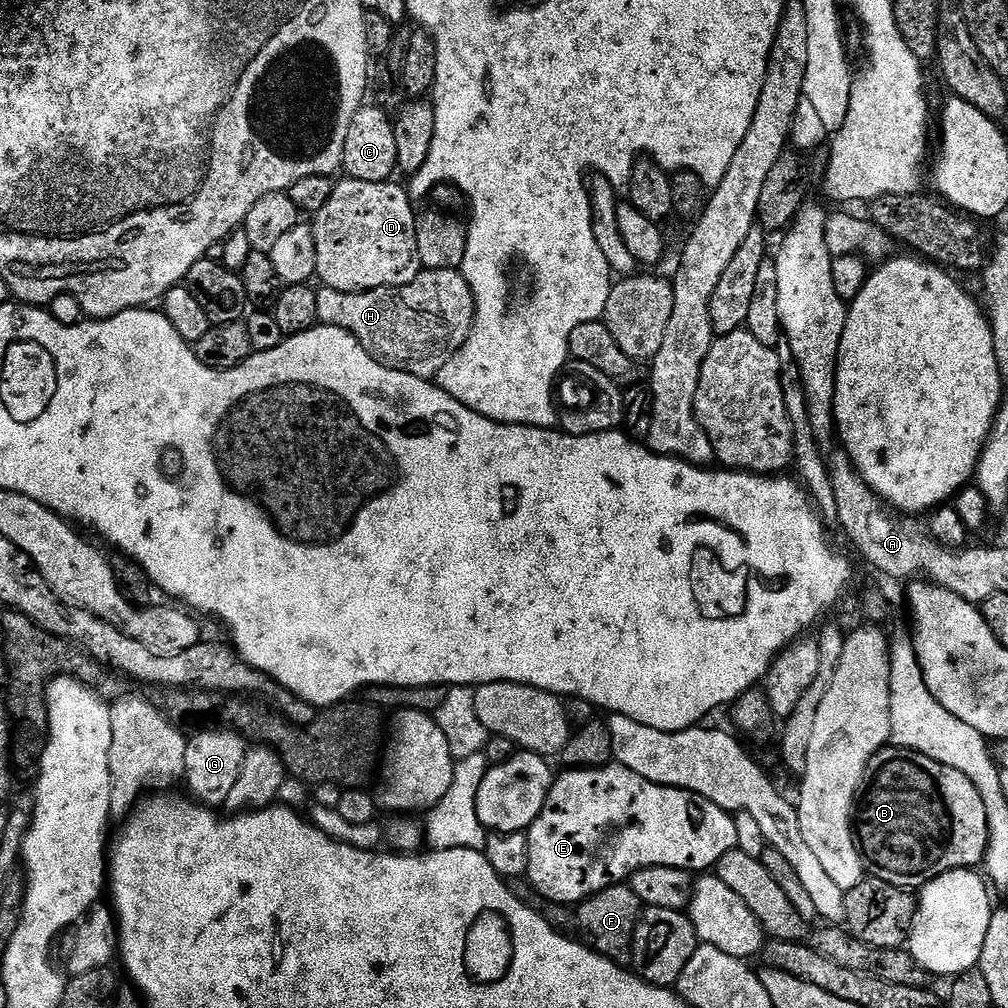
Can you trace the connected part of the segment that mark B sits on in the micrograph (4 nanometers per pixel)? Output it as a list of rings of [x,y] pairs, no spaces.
[[[885,746],[866,766],[864,779],[854,812],[854,835],[869,877],[890,882],[890,886],[919,890],[947,872],[983,865],[988,849],[986,805],[962,770],[942,766],[942,762],[934,762],[934,758],[926,758],[921,752]]]

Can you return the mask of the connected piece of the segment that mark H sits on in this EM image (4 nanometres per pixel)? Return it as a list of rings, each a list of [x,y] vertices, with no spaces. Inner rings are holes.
[[[421,270],[418,278],[406,286],[397,288],[375,288],[369,292],[343,292],[333,288],[321,287],[316,293],[318,298],[318,321],[330,326],[338,326],[354,338],[375,358],[379,364],[385,364],[406,374],[414,374],[423,380],[432,380],[450,362],[459,348],[470,338],[472,323],[476,317],[474,294],[466,282],[463,271]]]

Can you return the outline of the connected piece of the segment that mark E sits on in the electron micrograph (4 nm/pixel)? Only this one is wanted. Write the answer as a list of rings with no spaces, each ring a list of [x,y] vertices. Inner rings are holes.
[[[611,762],[604,767],[569,767],[564,773],[557,775],[552,781],[552,789],[538,814],[538,818],[526,830],[528,837],[528,874],[527,879],[533,888],[546,898],[550,898],[559,904],[569,906],[579,905],[585,900],[589,900],[594,893],[606,890],[618,882],[629,879],[633,872],[640,871],[646,867],[676,867],[691,873],[700,874],[705,870],[715,869],[716,864],[724,857],[731,848],[737,847],[738,835],[735,830],[733,813],[724,812],[714,802],[702,798],[693,792],[687,792],[681,788],[667,788],[661,784],[650,782],[642,778],[642,774],[634,774],[634,770],[626,770],[621,764]]]

